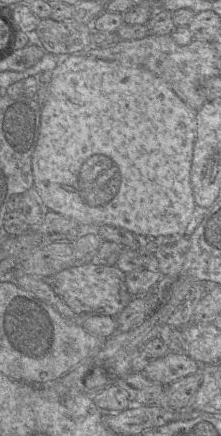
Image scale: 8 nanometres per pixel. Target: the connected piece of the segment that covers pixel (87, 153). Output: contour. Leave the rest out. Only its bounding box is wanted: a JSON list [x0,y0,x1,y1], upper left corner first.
[32,54,197,238]

